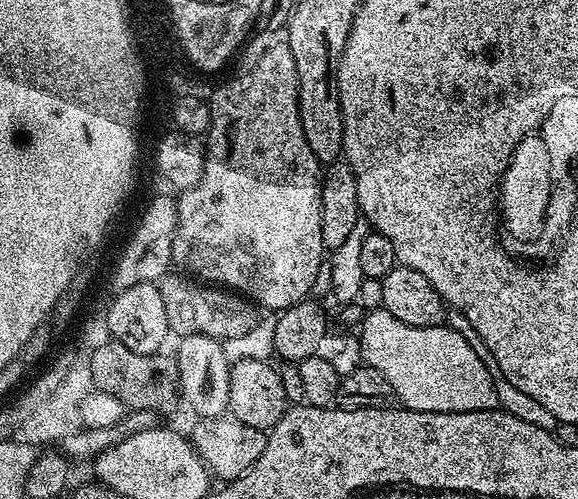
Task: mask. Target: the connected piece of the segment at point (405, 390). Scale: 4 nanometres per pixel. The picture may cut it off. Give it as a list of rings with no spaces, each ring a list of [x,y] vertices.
[[[375,307],[365,317],[366,314],[360,321],[363,362],[380,371],[380,375],[384,375],[388,383],[392,383],[395,398],[405,408],[425,413],[463,413],[499,408],[496,387],[489,367],[479,355],[476,355],[476,351],[459,331],[450,329],[445,323],[432,327],[409,326],[381,307]]]

